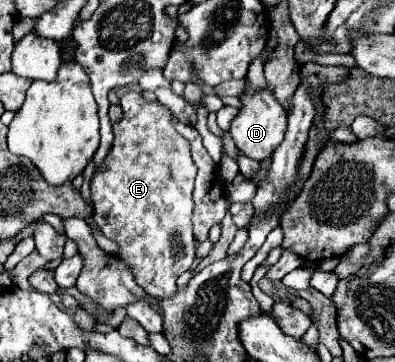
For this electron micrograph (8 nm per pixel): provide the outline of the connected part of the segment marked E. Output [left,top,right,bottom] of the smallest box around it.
[91,91,197,301]

